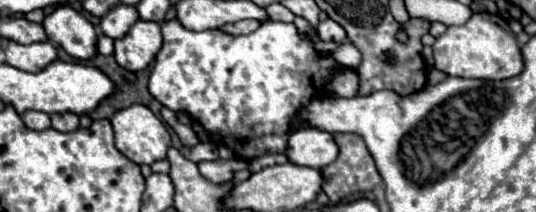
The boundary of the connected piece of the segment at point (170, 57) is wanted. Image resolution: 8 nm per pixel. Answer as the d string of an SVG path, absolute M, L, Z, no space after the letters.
M177 19L161 23L163 47L157 53L155 67L149 77L151 95L171 111L185 111L211 135L217 145L229 147L239 159L251 161L261 155L283 153L287 149L289 135L295 131L293 115L305 107L313 97L325 95L327 83L341 69L331 53L319 53L315 41L317 33L299 35L293 23L265 21L257 31L249 35L229 35L221 29L213 31L189 31Z

